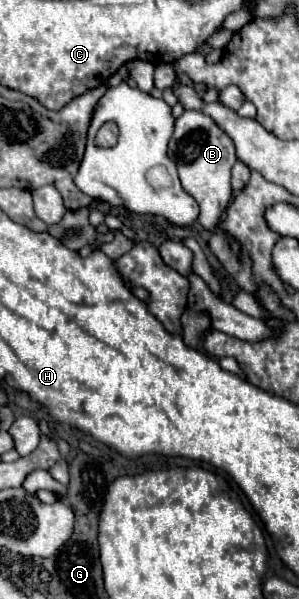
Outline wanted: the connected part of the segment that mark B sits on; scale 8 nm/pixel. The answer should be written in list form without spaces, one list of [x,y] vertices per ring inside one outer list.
[[[185,110],[175,120],[175,132],[173,132],[173,138],[169,140],[167,154],[177,164],[181,184],[197,200],[201,208],[199,222],[207,230],[221,234],[223,232],[221,216],[231,200],[231,168],[237,160],[233,140],[217,126],[217,122],[211,116],[199,110]]]

